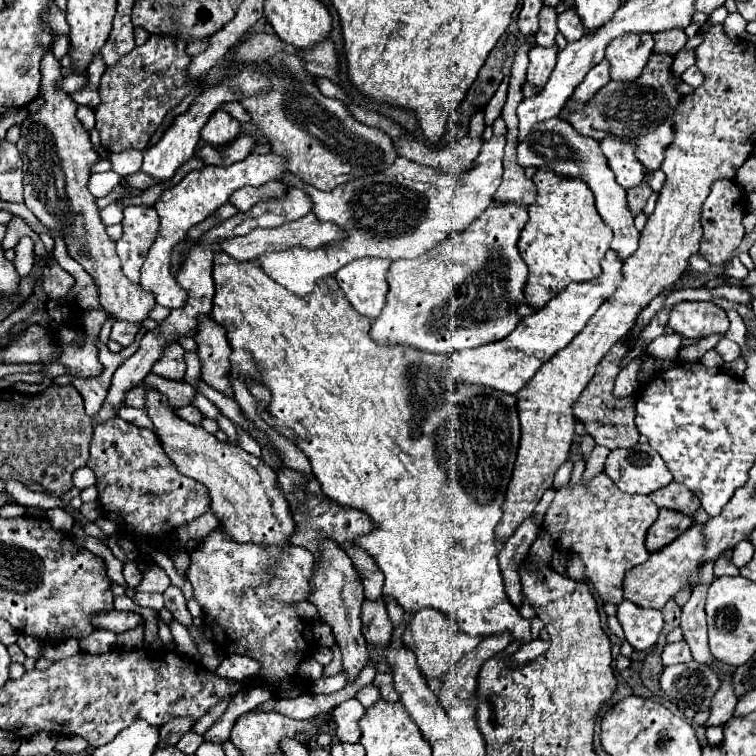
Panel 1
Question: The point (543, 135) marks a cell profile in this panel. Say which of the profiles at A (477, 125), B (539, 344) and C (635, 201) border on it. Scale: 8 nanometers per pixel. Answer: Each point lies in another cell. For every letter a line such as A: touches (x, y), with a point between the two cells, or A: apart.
A: apart
B: touches (616, 255)
C: touches (626, 205)

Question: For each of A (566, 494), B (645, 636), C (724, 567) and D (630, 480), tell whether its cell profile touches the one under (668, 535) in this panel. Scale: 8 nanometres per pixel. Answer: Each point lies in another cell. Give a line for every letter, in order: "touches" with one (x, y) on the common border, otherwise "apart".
A: touches (648, 530)
B: apart
C: apart
D: apart

